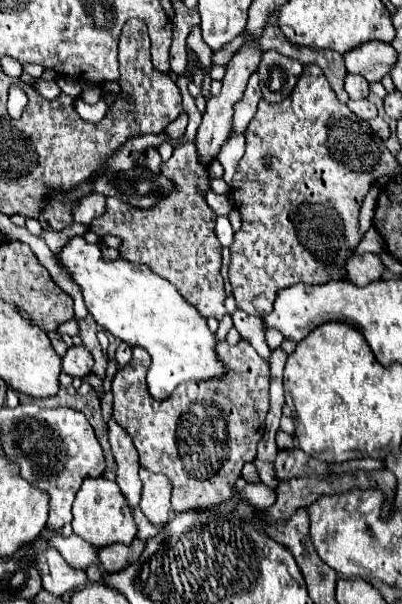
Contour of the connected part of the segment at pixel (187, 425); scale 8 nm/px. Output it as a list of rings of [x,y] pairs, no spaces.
[[[244,339],[238,345],[228,345],[226,341],[218,343],[218,355],[228,363],[228,375],[224,379],[180,383],[176,391],[164,401],[154,401],[146,391],[144,375],[150,367],[150,359],[142,347],[134,347],[132,361],[112,379],[114,419],[132,435],[132,441],[140,455],[140,465],[152,473],[162,473],[172,481],[174,511],[190,511],[194,507],[210,509],[218,503],[228,501],[244,463],[254,461],[256,443],[264,435],[270,381],[268,363],[254,351],[250,343],[244,343]]]

